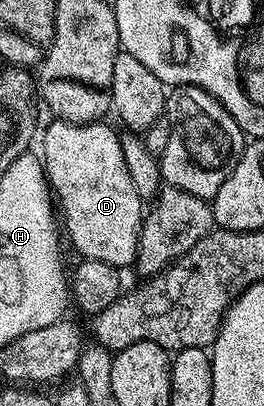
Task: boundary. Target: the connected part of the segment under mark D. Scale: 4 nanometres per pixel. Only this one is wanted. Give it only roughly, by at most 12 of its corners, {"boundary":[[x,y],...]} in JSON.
{"boundary":[[52,120],[44,173],[81,259],[131,267],[146,206],[120,134]]}

